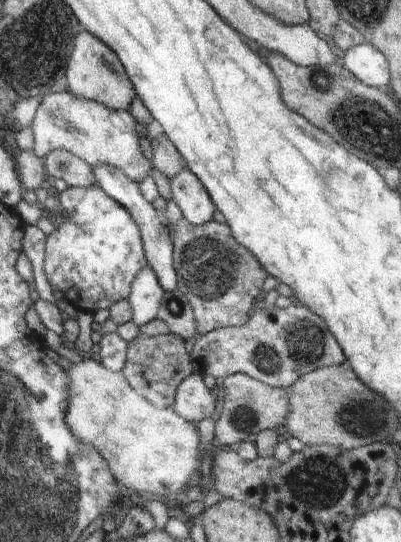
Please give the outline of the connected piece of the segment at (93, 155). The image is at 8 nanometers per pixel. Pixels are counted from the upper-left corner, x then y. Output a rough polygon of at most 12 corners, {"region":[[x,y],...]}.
{"region":[[71,92],[45,94],[31,130],[43,160],[67,150],[139,183],[153,165],[137,122]]}

